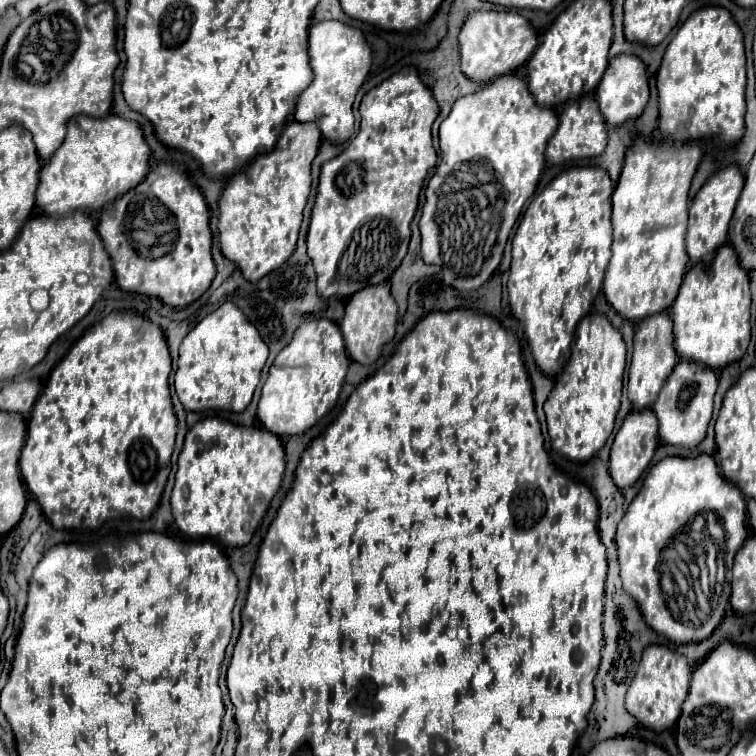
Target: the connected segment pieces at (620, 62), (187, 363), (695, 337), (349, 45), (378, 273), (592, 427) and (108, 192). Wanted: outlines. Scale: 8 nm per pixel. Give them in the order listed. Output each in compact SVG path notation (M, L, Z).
M616 56L610 60L608 70L604 72L602 82L596 88L596 102L600 108L600 114L604 116L604 122L612 128L622 126L626 120L638 118L648 102L648 74L646 66L636 56Z
M224 302L220 308L210 312L200 324L196 324L184 338L180 346L178 370L174 376L176 396L188 412L204 412L204 410L244 412L260 382L266 358L268 358L268 346L260 338L260 332L252 328L250 320L244 316L244 312L240 312L240 308L236 308L232 302Z
M720 246L708 268L696 264L686 274L670 314L674 322L674 348L680 358L704 364L710 370L722 370L744 356L750 342L750 278L748 272L738 264L738 256L732 246Z
M326 20L310 28L308 54L310 54L310 66L314 76L308 88L298 96L294 120L314 122L320 128L320 134L324 140L332 144L342 144L354 132L352 104L354 104L358 88L366 80L372 66L370 46L364 42L364 36L360 30L350 28L338 20Z
M402 68L398 74L372 88L362 98L360 114L362 122L356 138L342 154L322 166L318 194L312 208L306 242L308 256L312 258L318 276L318 296L322 298L336 296L346 300L362 288L390 280L408 252L410 222L416 214L422 182L438 160L432 144L432 124L438 116L438 104L432 90L418 78L416 68Z
M602 314L586 316L576 330L570 362L556 378L544 412L548 422L550 446L554 452L572 462L588 462L598 450L604 448L614 430L614 420L622 398L622 378L626 368L626 344L622 334Z
M78 114L68 122L66 138L40 170L36 204L42 214L66 216L76 210L102 210L108 202L132 190L150 168L150 148L136 122L116 114L92 118Z

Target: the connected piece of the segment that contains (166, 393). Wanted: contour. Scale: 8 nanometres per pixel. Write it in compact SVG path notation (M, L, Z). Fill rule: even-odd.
M114 312L108 318L104 318L100 324L96 324L94 328L88 328L86 334L66 354L66 358L60 360L60 364L52 370L52 374L46 382L46 388L40 394L40 398L36 400L32 416L30 416L28 436L26 436L22 456L20 456L20 474L22 474L28 490L32 492L36 502L40 504L44 516L50 520L50 524L56 530L98 530L106 520L126 518L126 516L136 518L136 520L146 520L152 516L152 512L156 510L156 506L162 498L164 486L168 482L170 456L172 456L174 438L176 438L176 414L172 408L170 388L168 388L170 370L172 370L170 368L170 352L168 352L168 344L164 340L162 330L152 326L142 316L132 314L132 312L130 314Z

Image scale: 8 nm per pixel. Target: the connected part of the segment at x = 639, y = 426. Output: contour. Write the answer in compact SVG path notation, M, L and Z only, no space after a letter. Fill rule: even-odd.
M652 410L630 412L626 416L626 420L622 422L622 428L618 430L616 438L614 438L614 444L612 444L612 450L610 450L610 464L608 464L610 476L620 490L636 484L636 480L642 476L646 466L650 464L658 444L660 444L660 440L658 440L658 420L656 420L654 412Z

